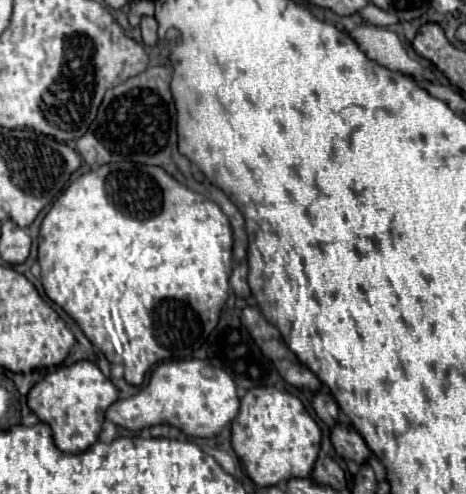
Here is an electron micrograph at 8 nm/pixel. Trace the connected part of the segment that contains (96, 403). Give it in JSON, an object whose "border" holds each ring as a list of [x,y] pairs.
{"border":[[[86,360],[74,362],[70,366],[60,366],[58,370],[46,374],[28,392],[28,408],[52,428],[56,446],[70,454],[80,454],[98,440],[104,412],[116,400],[118,390],[110,382],[110,378],[106,378],[96,364]]]}

